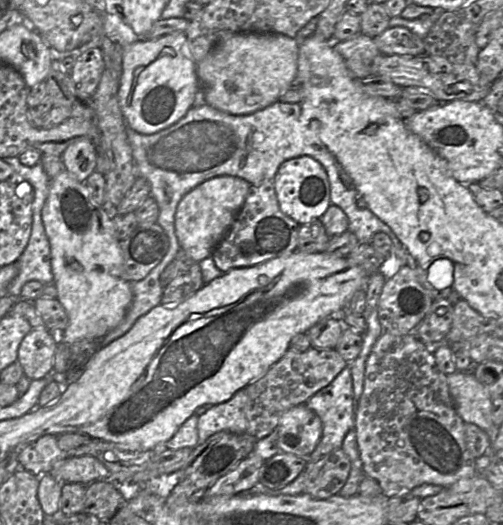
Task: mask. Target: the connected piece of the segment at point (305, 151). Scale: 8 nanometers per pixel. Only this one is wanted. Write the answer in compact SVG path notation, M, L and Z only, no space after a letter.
M277 101L245 115L230 114L206 103L192 106L176 123L156 133L141 134L127 124L126 133L132 148L136 177L145 177L150 183L150 196L155 198L159 207L157 223L169 239L169 249L160 263L144 279L130 282L132 301L125 317L116 328L98 341L99 348L123 336L140 317L161 304L163 286L160 276L180 250L175 232L177 206L185 194L205 180L216 176L236 176L245 179L251 185L260 185L265 181L273 181L279 166L286 160L302 155L310 156L325 169L330 186L330 202L345 212L348 230L356 236L358 242L370 243L375 233L384 232L392 242L388 256L396 257L398 260L407 259L408 251L392 229L367 207L357 206L358 194L350 177L319 138L319 121L302 117L300 103Z

